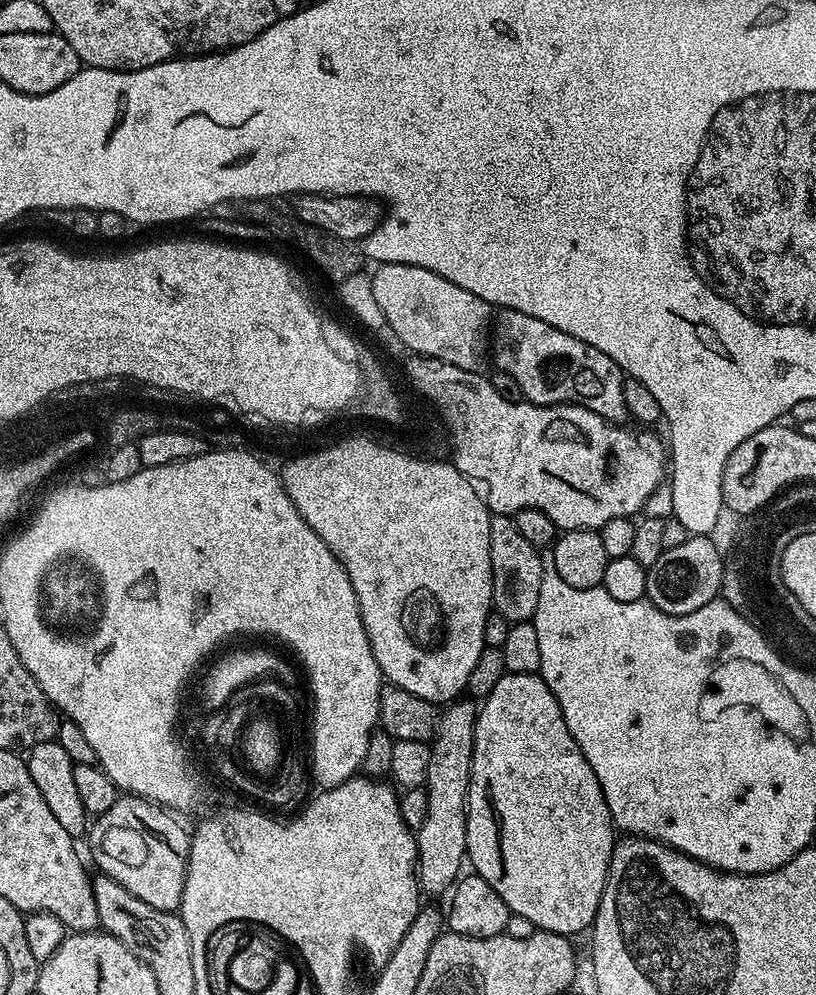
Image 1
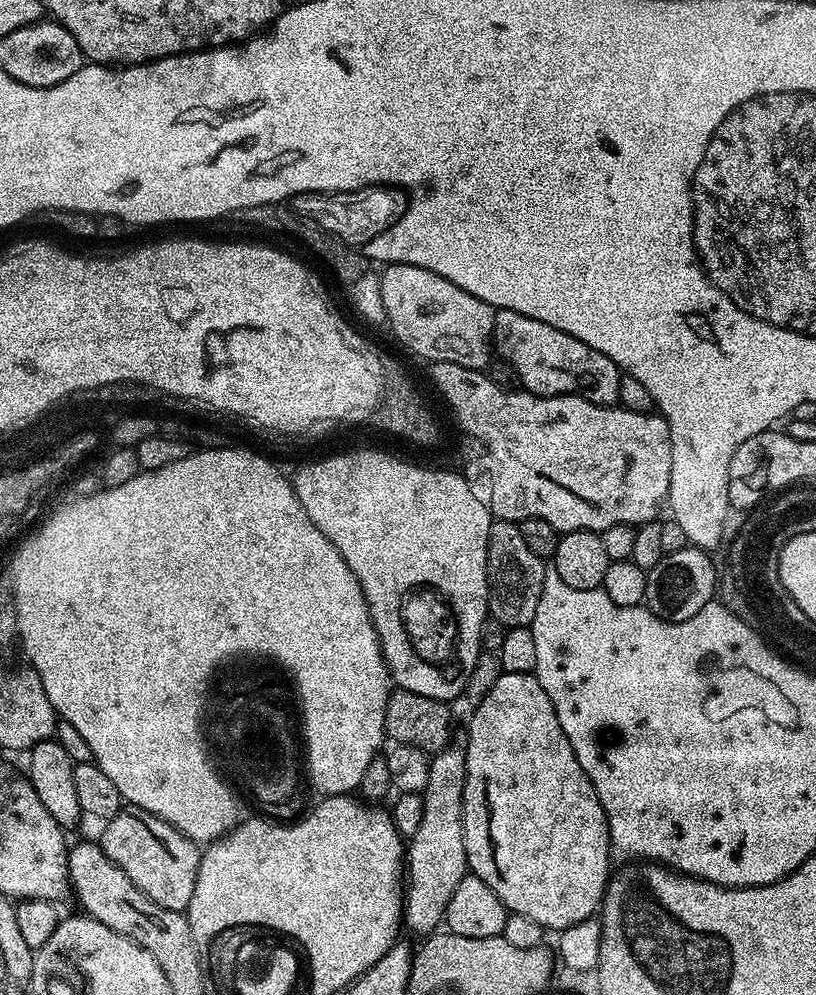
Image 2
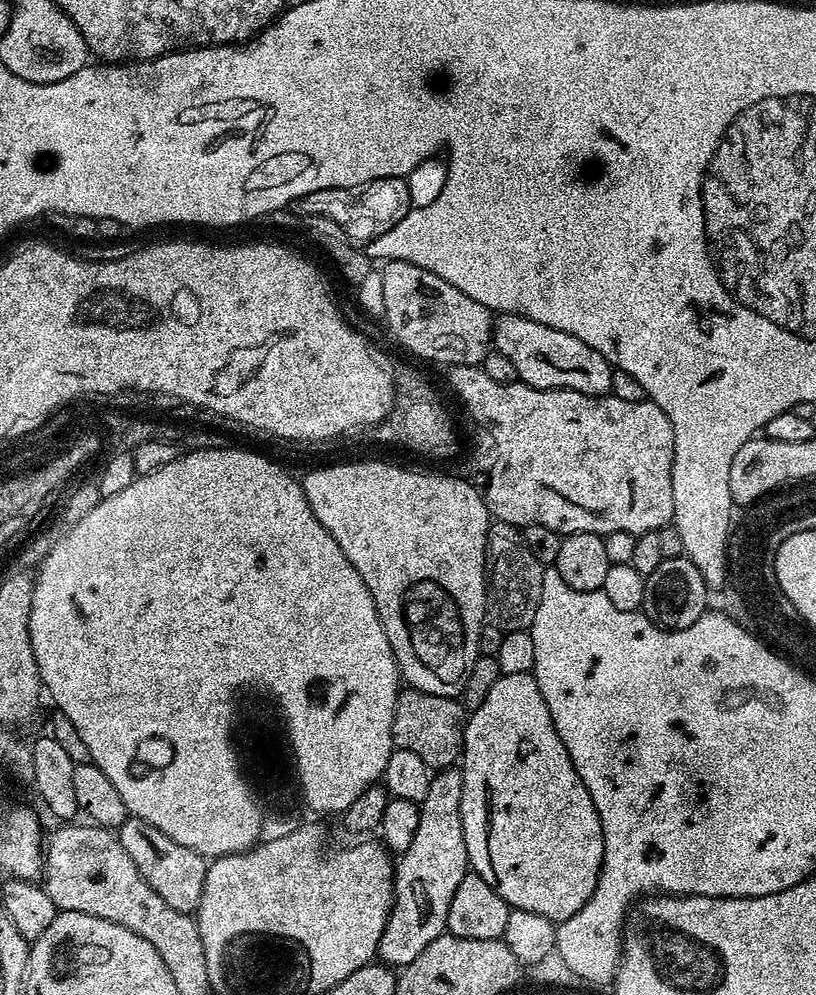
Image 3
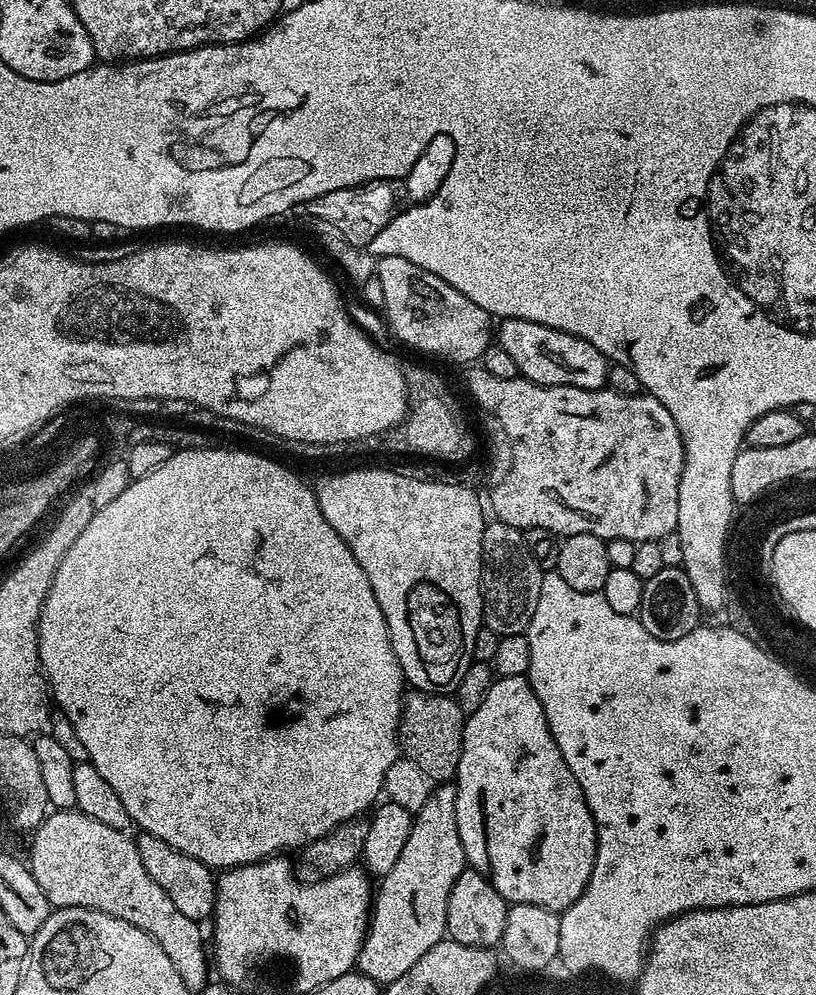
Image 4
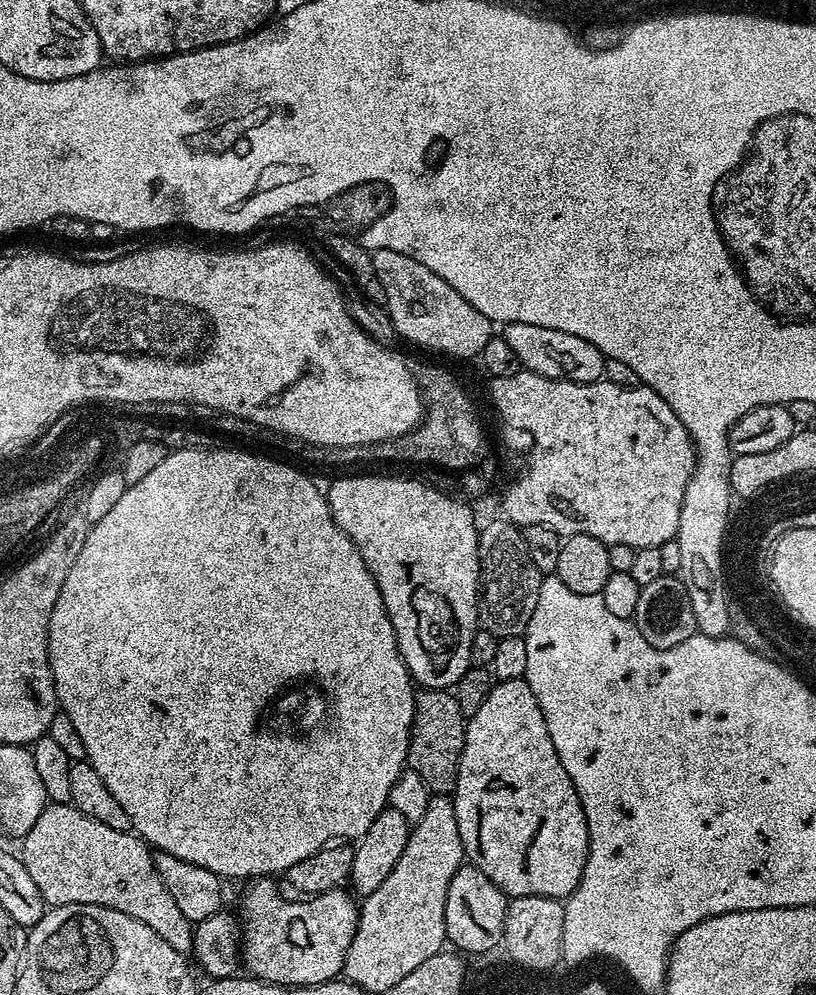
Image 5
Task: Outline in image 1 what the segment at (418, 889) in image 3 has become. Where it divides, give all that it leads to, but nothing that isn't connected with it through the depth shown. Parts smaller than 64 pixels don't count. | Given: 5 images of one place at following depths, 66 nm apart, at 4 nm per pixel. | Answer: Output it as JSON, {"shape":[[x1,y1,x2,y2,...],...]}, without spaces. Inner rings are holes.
{"shape":[[468,698,449,703,441,711,440,724,436,727,436,735,430,744,432,753,426,785,430,806,426,809,426,822,422,822,422,826,414,832,418,883,425,893,444,891,447,893,461,875,460,867,466,864,468,783,472,769,472,747,477,711,477,705]]}

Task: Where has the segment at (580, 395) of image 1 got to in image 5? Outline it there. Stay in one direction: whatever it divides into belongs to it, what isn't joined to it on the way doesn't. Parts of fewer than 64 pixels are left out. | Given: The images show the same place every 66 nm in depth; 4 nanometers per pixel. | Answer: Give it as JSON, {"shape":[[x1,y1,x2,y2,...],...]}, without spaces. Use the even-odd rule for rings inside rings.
{"shape":[[530,322,505,324,502,336,517,354,521,369,548,380,573,380,579,384,589,384,603,377,606,357,590,346,586,338,566,334,562,330,550,330,550,326,530,326]]}

